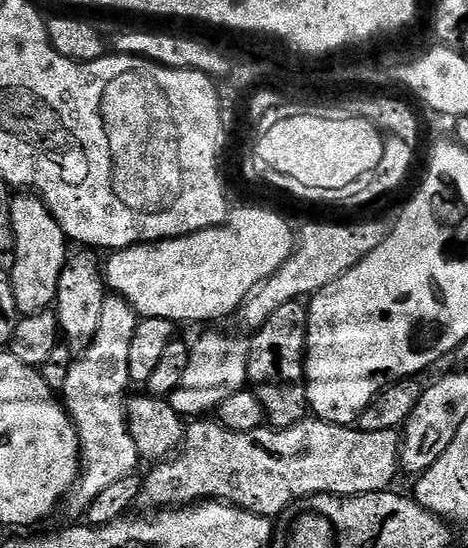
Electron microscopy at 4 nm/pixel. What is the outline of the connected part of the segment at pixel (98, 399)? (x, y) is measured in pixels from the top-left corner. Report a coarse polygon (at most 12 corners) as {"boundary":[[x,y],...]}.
{"boundary":[[109,295],[65,375],[79,519],[141,465],[127,422],[137,314]]}

